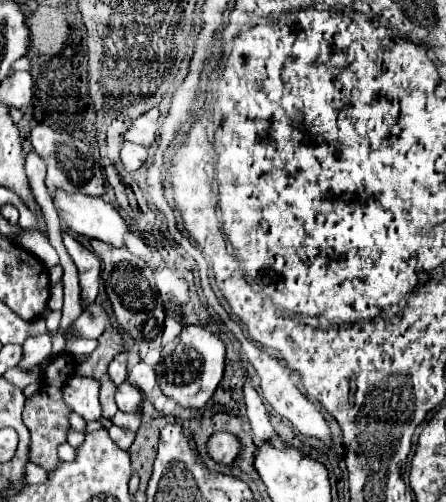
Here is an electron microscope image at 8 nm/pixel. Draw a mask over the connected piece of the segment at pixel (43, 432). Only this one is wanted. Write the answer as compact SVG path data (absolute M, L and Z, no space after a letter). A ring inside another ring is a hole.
M110 328L106 330L100 338L98 338L98 346L92 354L88 354L86 358L74 358L70 354L58 354L58 356L50 356L48 358L48 366L46 366L46 372L42 372L42 386L40 390L30 396L26 400L26 406L24 406L24 424L26 428L30 430L30 438L32 438L32 446L30 446L30 462L34 462L36 466L42 466L46 472L48 470L56 470L60 458L58 458L58 446L66 442L66 436L68 436L68 430L70 430L70 424L66 426L64 424L64 416L68 416L72 410L70 406L64 402L64 386L66 382L72 378L72 376L86 376L86 378L94 378L100 382L100 404L105 408L105 418L112 418L118 411L118 407L115 402L116 386L110 382L110 376L108 376L108 364L114 360L116 354L120 354L120 350L124 350L124 336L120 330L116 328ZM58 412L60 412L60 426L58 426Z

